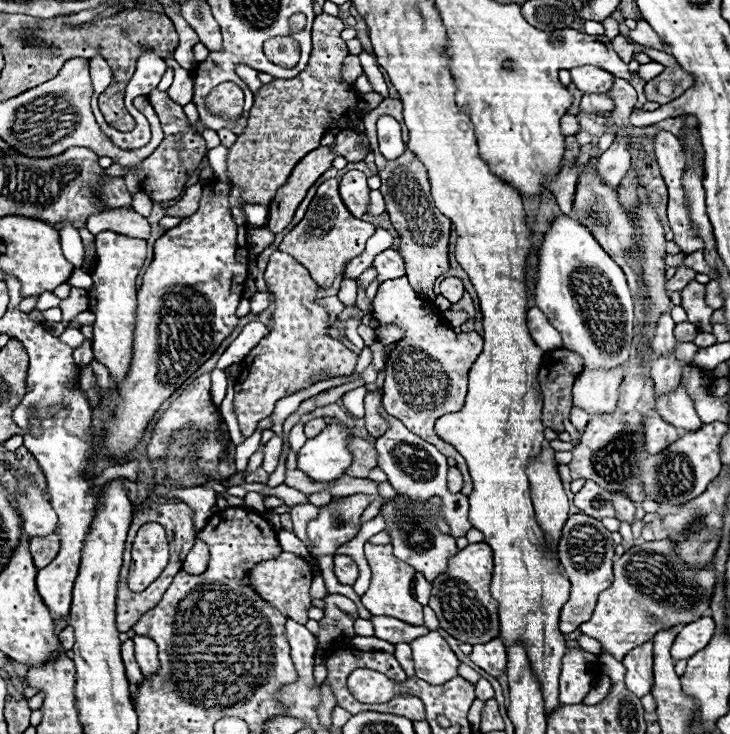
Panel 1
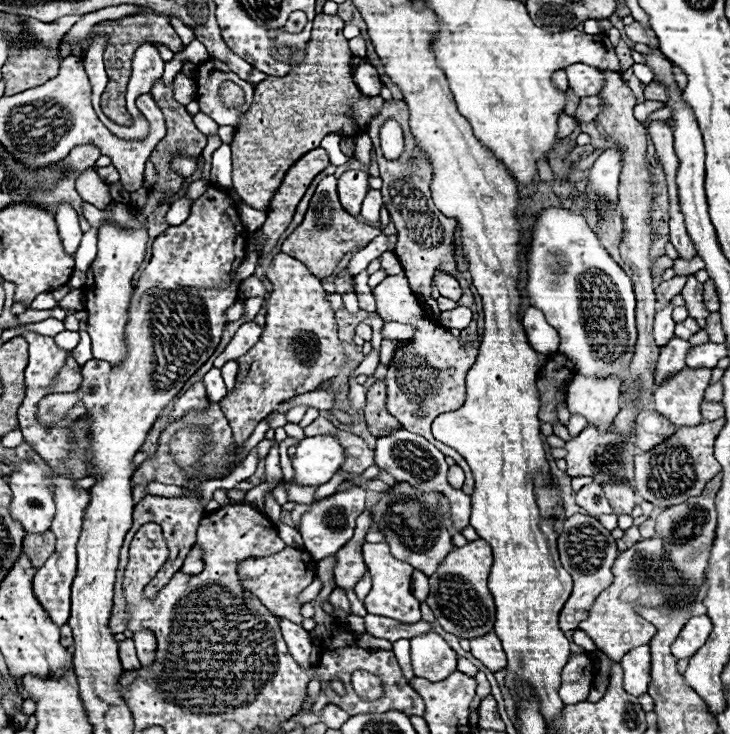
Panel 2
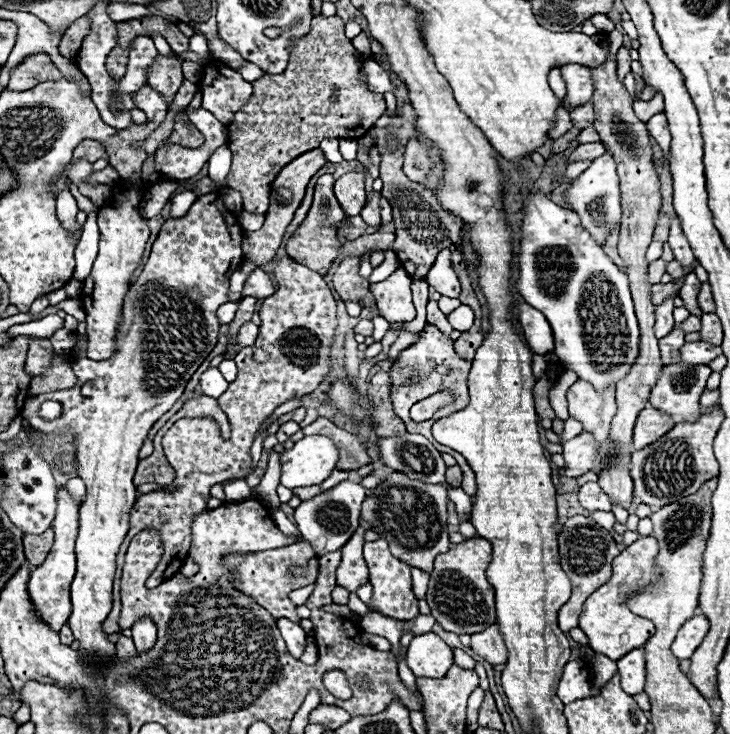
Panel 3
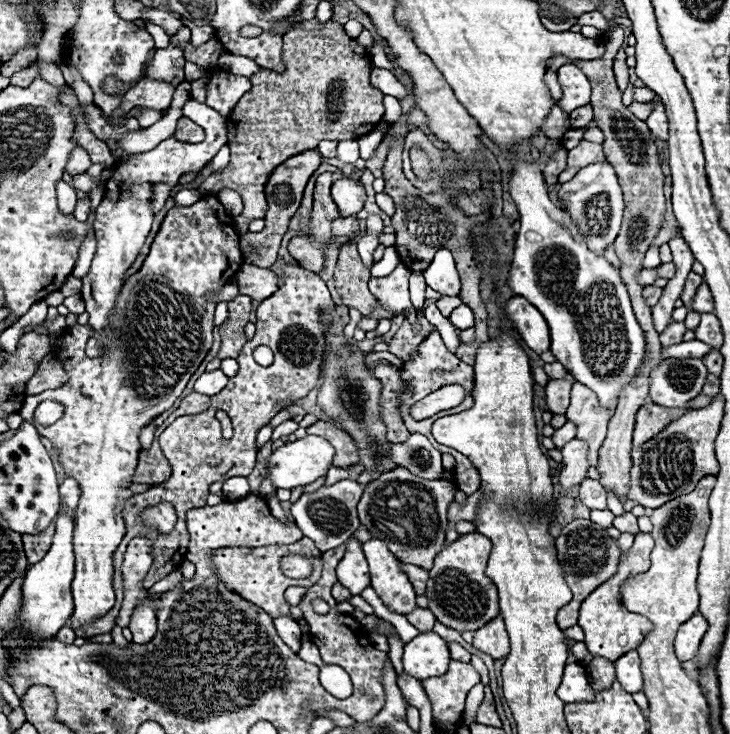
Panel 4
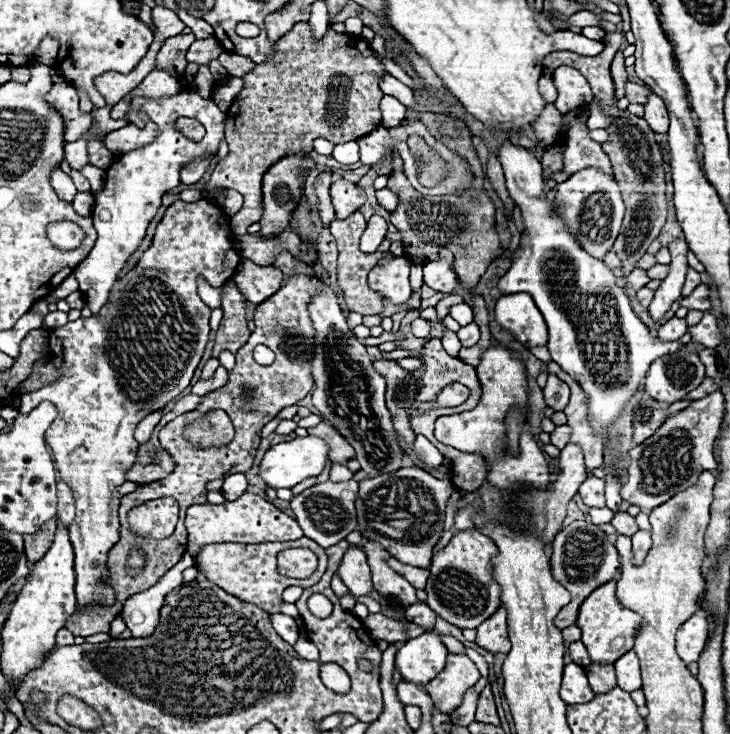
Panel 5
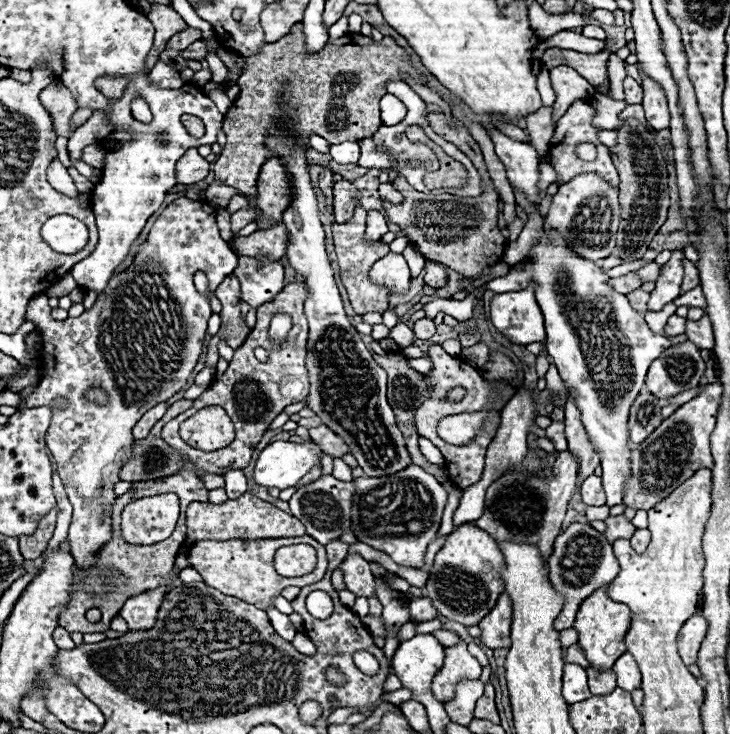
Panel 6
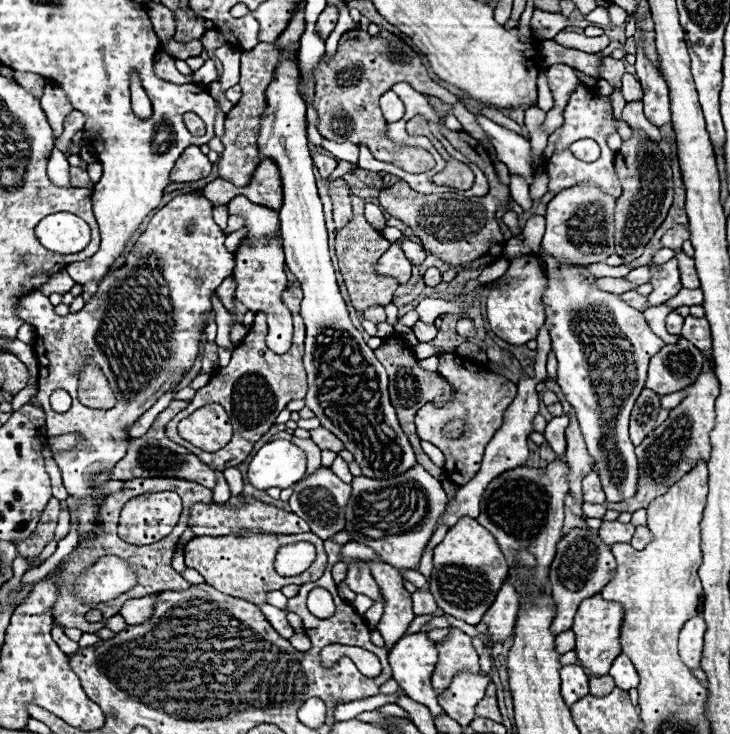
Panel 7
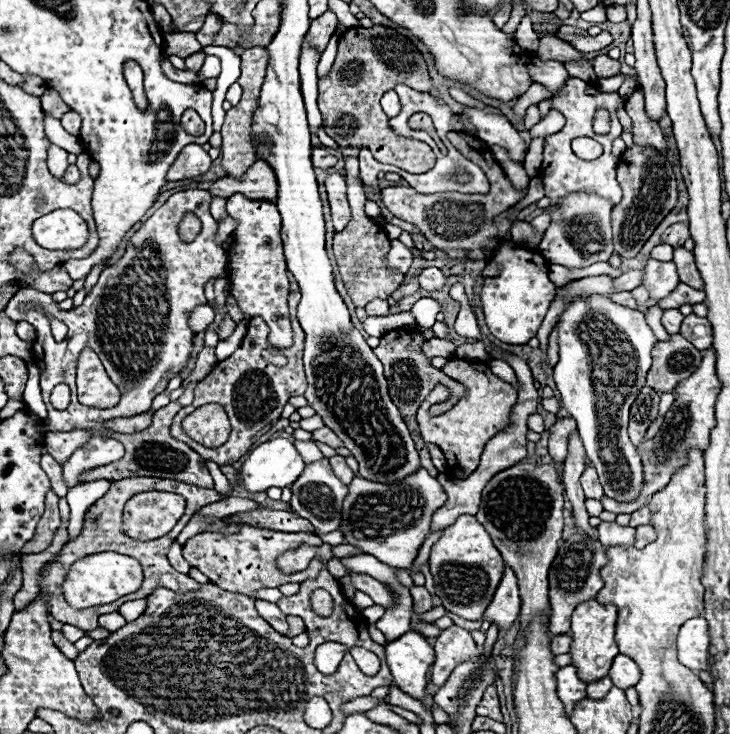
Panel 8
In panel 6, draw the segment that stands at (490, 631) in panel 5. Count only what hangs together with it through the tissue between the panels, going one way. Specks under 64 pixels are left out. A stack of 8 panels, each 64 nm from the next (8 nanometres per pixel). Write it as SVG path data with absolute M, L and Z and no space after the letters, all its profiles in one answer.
M506 592L496 602L492 612L480 620L480 644L488 646L490 650L496 648L510 648L510 622L512 622L512 608Z

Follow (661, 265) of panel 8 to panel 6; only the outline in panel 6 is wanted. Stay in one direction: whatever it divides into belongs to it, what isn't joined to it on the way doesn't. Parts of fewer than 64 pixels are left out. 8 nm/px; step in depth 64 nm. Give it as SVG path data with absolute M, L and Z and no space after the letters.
M676 248L672 250L672 258L662 266L660 278L656 280L656 288L650 292L648 310L656 312L662 310L662 306L674 302L680 296L680 284L684 276L684 250Z

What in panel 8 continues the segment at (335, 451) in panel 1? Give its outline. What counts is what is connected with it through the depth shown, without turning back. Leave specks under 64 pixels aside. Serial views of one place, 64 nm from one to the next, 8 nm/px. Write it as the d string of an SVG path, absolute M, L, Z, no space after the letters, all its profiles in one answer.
M276 438L254 448L240 476L240 484L250 492L264 492L272 486L286 488L304 472L304 460L286 438Z

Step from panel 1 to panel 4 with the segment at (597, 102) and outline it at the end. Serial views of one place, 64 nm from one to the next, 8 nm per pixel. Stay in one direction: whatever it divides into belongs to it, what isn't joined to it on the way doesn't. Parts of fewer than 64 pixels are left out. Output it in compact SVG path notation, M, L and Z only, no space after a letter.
M580 106L570 112L572 128L586 128L592 120L592 106Z

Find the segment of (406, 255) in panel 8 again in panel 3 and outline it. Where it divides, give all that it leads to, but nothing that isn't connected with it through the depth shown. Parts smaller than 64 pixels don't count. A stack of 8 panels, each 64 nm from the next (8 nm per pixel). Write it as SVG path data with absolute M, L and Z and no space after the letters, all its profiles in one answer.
M398 268L386 280L370 284L370 292L376 296L380 316L384 316L388 322L402 322L416 318L410 282L412 280L408 278L406 270Z

